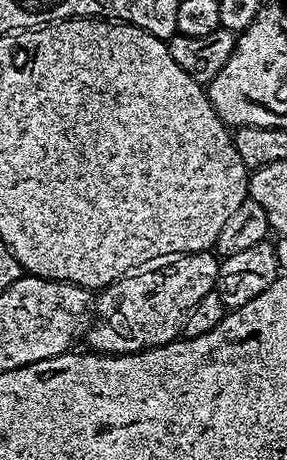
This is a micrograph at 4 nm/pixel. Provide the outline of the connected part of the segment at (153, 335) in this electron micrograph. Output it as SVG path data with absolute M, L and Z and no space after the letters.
M211 251L205 253L184 253L182 255L176 256L174 259L168 260L166 263L160 264L158 267L155 267L160 267L160 269L155 269L152 271L152 273L143 273L147 271L135 271L126 277L122 277L120 281L115 281L113 284L108 285L106 289L102 290L102 292L96 296L99 298L97 298L96 301L94 298L93 301L93 316L90 318L89 324L85 329L85 337L87 333L87 341L89 344L91 344L88 346L90 346L90 348L96 353L114 355L117 353L140 353L146 349L161 347L165 343L176 340L176 338L182 334L183 328L185 327L185 319L189 319L189 311L193 311L193 307L197 307L197 302L201 300L204 295L209 295L213 292L215 288L215 280L217 280L219 277L219 262L220 258Z

